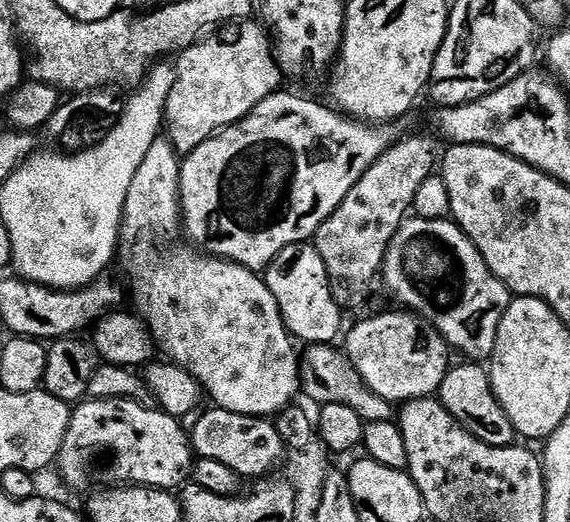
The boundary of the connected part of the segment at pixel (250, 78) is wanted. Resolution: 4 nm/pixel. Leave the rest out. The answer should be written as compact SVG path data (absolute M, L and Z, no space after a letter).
M234 20L217 26L211 33L198 38L179 52L180 61L176 61L174 65L176 80L174 89L170 89L166 112L166 133L177 155L188 156L194 148L223 131L225 127L232 127L237 121L251 115L258 104L281 88L280 81L284 73L276 62L271 38L257 20L250 20Z

